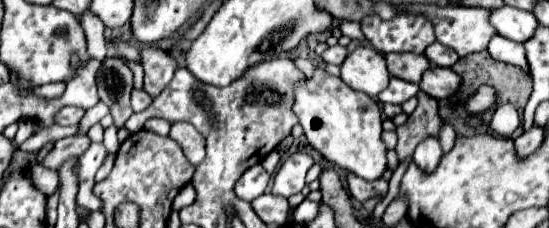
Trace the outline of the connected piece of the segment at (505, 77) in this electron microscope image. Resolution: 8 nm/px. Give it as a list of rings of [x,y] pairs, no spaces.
[[[483,50],[483,52],[473,52],[473,54],[467,54],[467,56],[463,56],[463,58],[459,58],[459,60],[451,66],[451,70],[457,72],[462,79],[461,87],[453,99],[453,102],[459,104],[459,106],[457,106],[456,110],[451,111],[448,106],[449,100],[440,100],[438,112],[442,119],[447,120],[452,125],[463,126],[463,128],[455,128],[457,136],[468,136],[466,121],[463,120],[467,117],[464,108],[465,100],[482,85],[493,86],[496,92],[495,104],[483,114],[485,117],[482,118],[485,123],[489,124],[491,122],[496,108],[502,105],[503,102],[511,102],[511,104],[517,108],[517,112],[523,116],[523,108],[525,108],[525,104],[527,104],[527,100],[529,100],[529,96],[531,96],[531,76],[525,74],[521,68],[515,68],[515,66],[511,66],[511,64],[503,64],[503,62],[499,62],[499,60],[493,60],[493,58],[489,56],[489,52]]]

